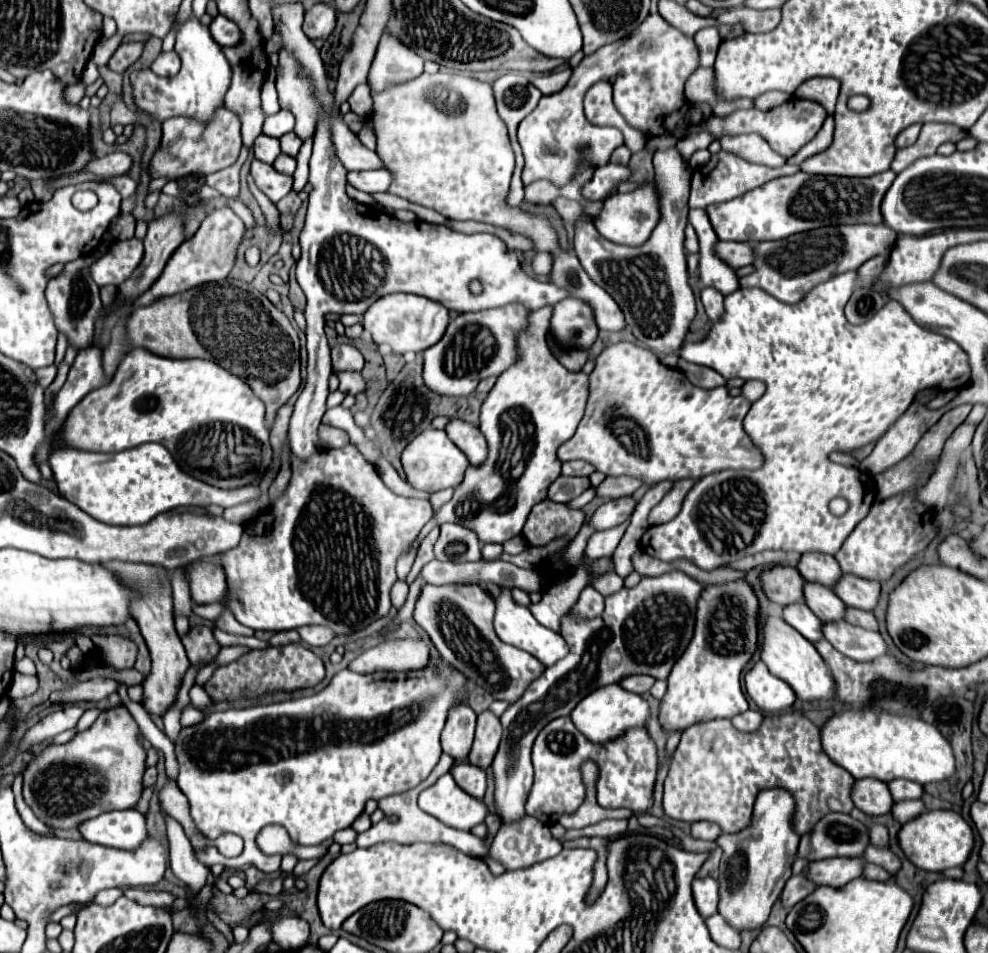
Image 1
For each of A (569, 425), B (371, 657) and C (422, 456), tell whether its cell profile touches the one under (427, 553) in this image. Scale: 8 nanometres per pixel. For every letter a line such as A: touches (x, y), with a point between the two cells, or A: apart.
A: touches (421, 542)
B: apart
C: apart

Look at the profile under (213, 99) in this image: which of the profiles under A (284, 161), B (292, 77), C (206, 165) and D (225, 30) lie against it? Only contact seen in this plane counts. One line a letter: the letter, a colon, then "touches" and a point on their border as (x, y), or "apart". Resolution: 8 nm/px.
A: apart
B: apart
C: touches (194, 118)
D: touches (214, 38)

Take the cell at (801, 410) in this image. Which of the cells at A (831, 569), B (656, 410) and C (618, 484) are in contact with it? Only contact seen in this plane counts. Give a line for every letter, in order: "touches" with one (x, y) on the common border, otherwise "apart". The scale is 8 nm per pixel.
A: touches (819, 552)
B: touches (752, 443)
C: apart

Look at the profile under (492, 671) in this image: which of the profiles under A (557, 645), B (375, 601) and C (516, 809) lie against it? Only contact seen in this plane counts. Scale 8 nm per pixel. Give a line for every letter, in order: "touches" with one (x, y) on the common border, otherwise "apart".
A: touches (510, 644)
B: apart
C: touches (527, 686)

